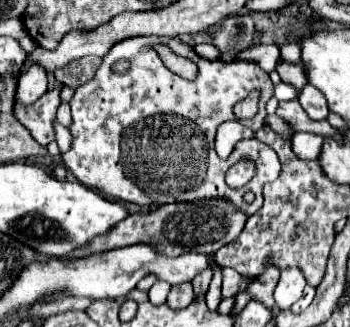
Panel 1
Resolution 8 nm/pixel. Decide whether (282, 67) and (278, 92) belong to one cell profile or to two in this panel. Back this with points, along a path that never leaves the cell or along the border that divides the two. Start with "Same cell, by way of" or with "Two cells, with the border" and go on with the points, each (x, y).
Two cells, with the border (282, 81), (288, 82), (289, 84), (294, 84), (296, 87), (300, 88)

